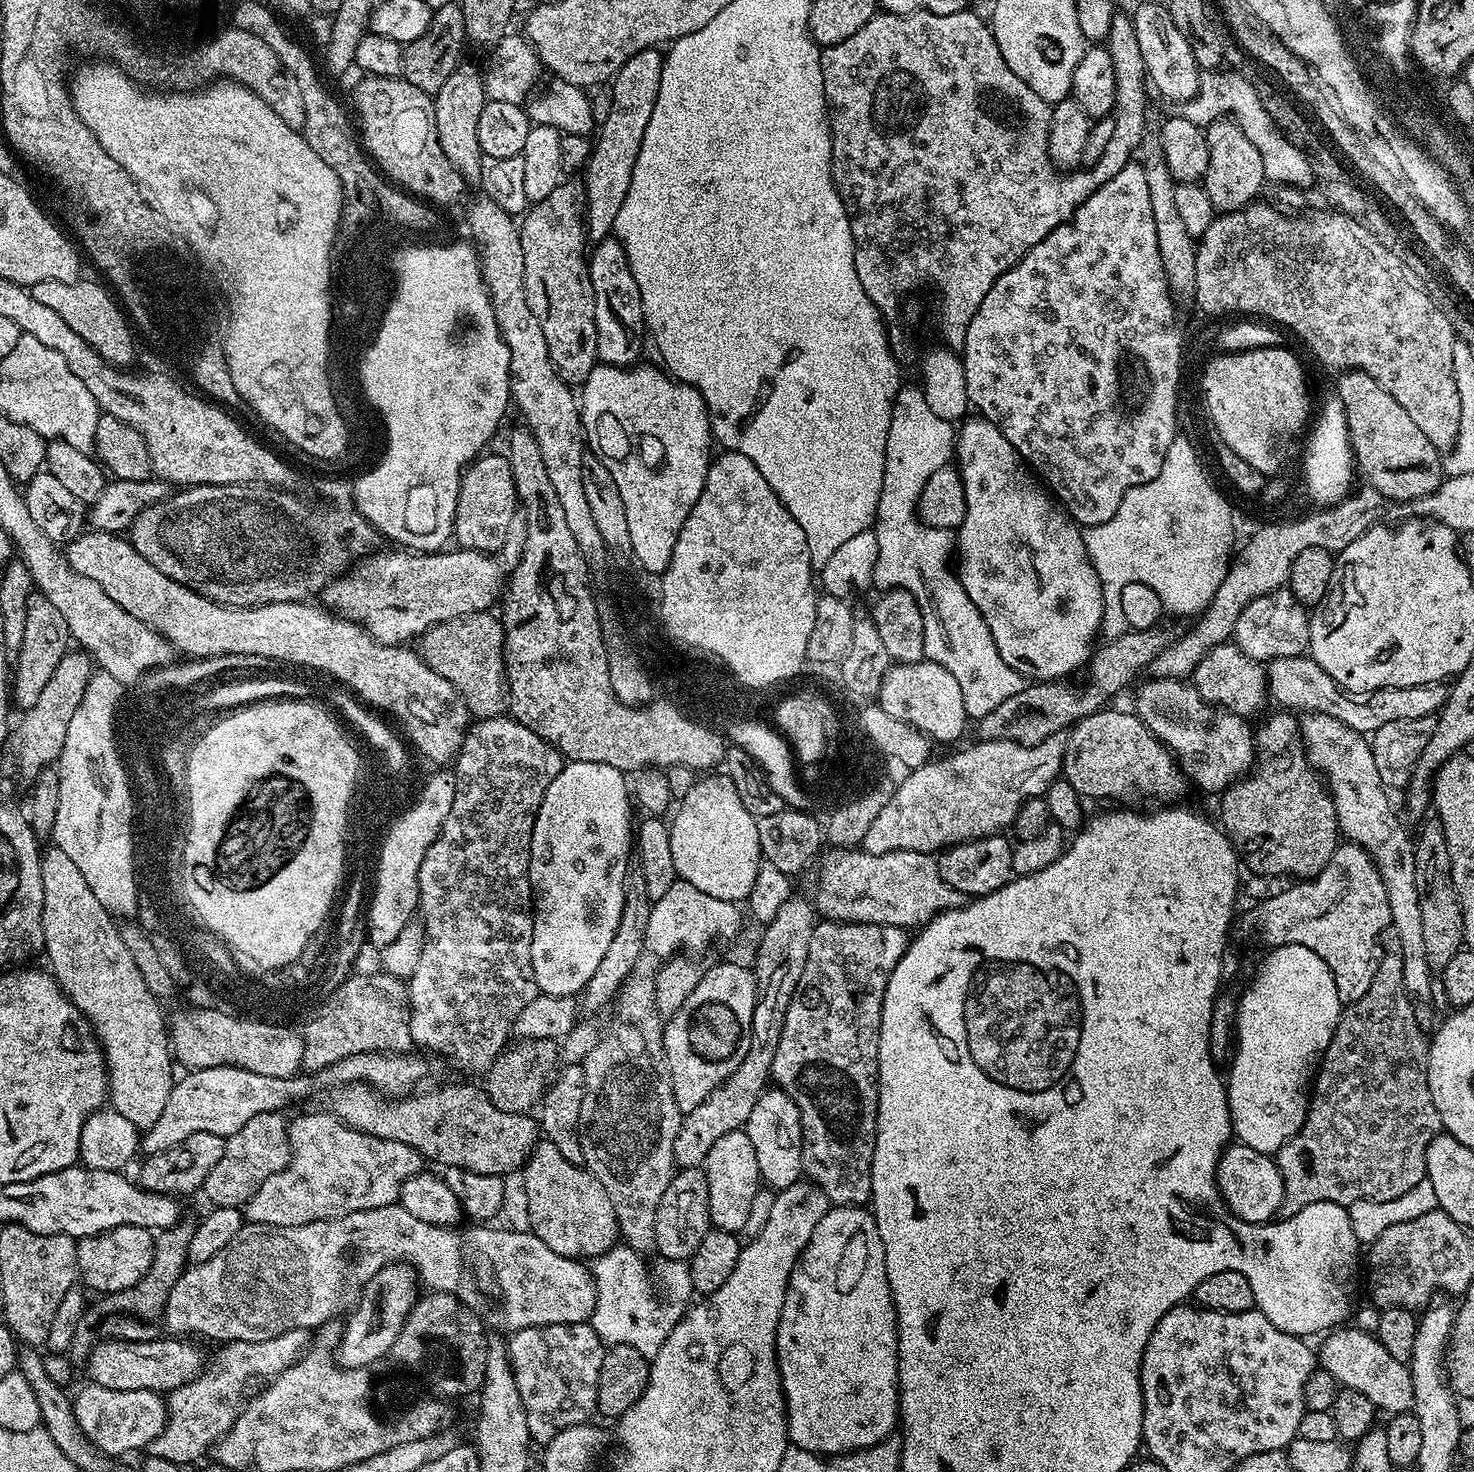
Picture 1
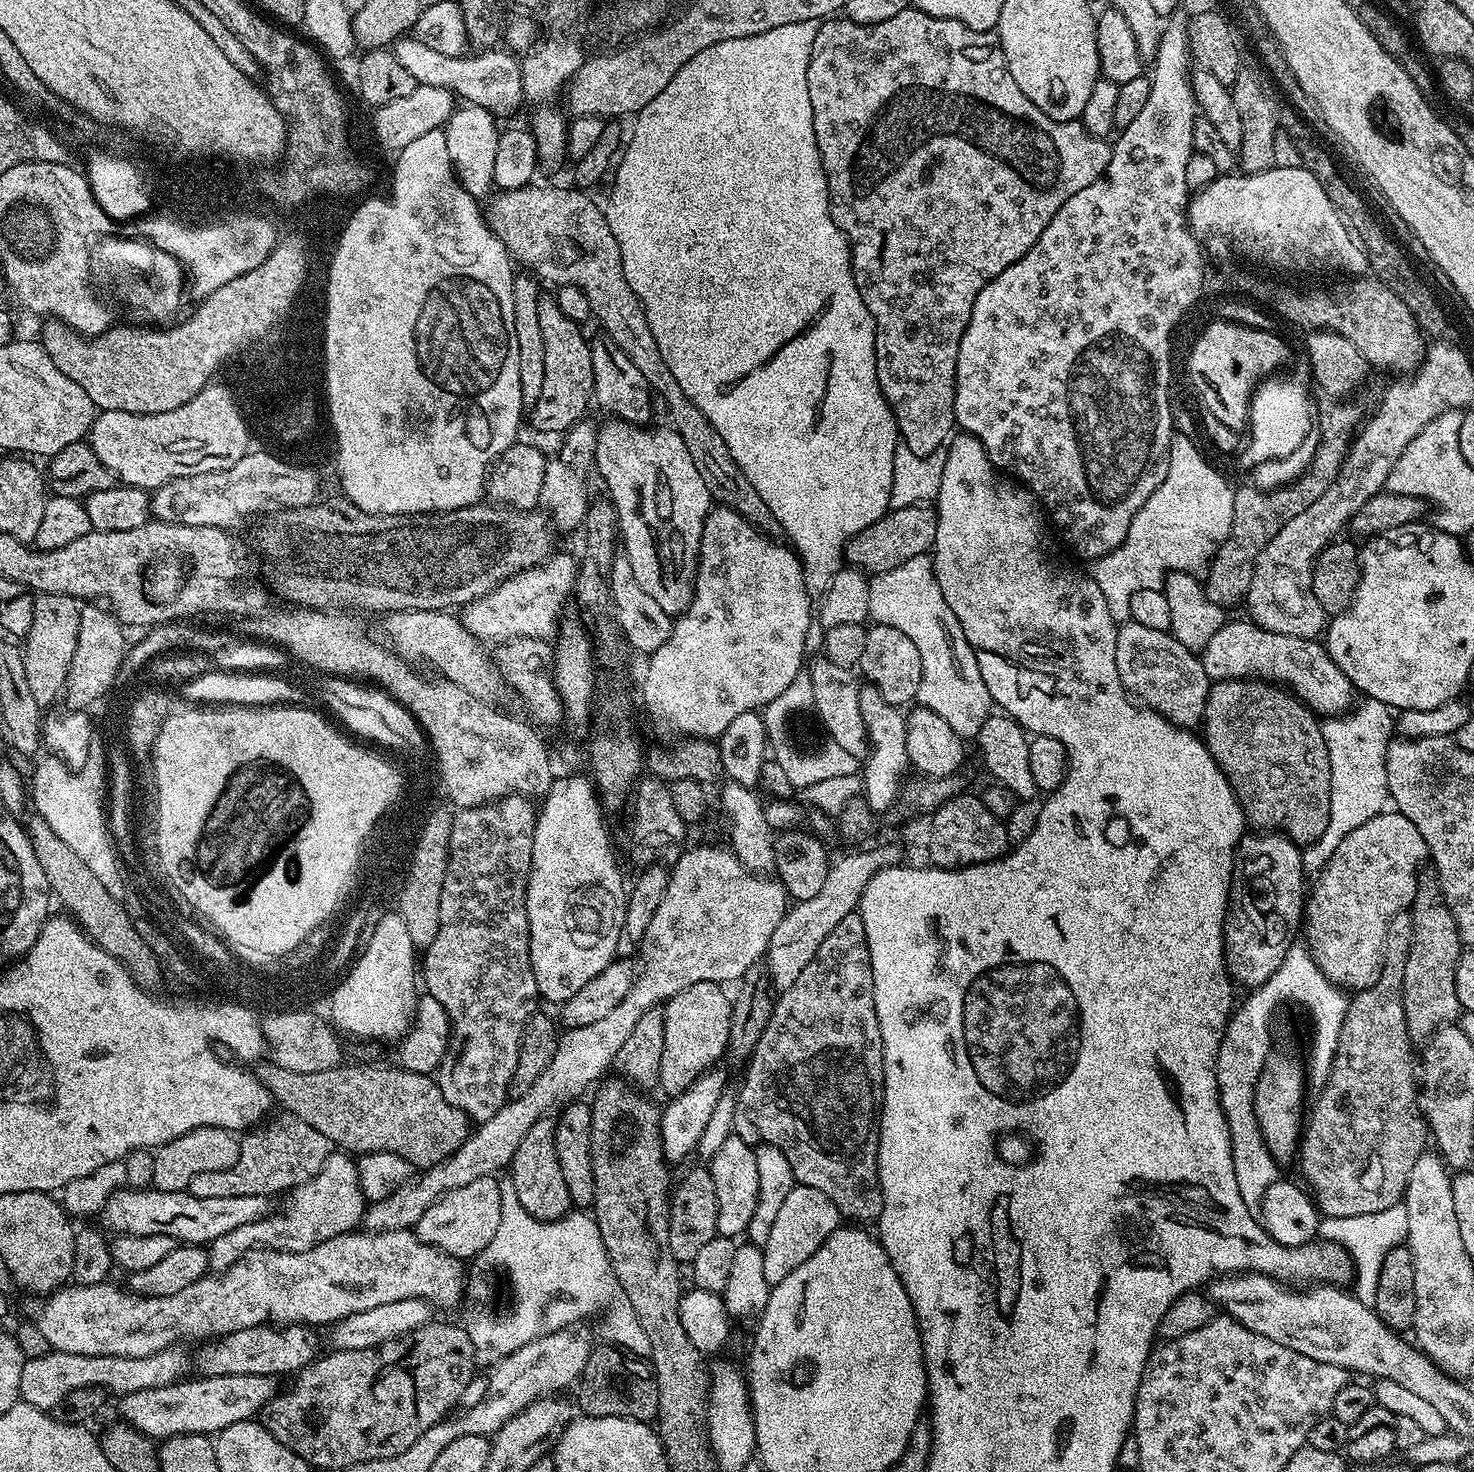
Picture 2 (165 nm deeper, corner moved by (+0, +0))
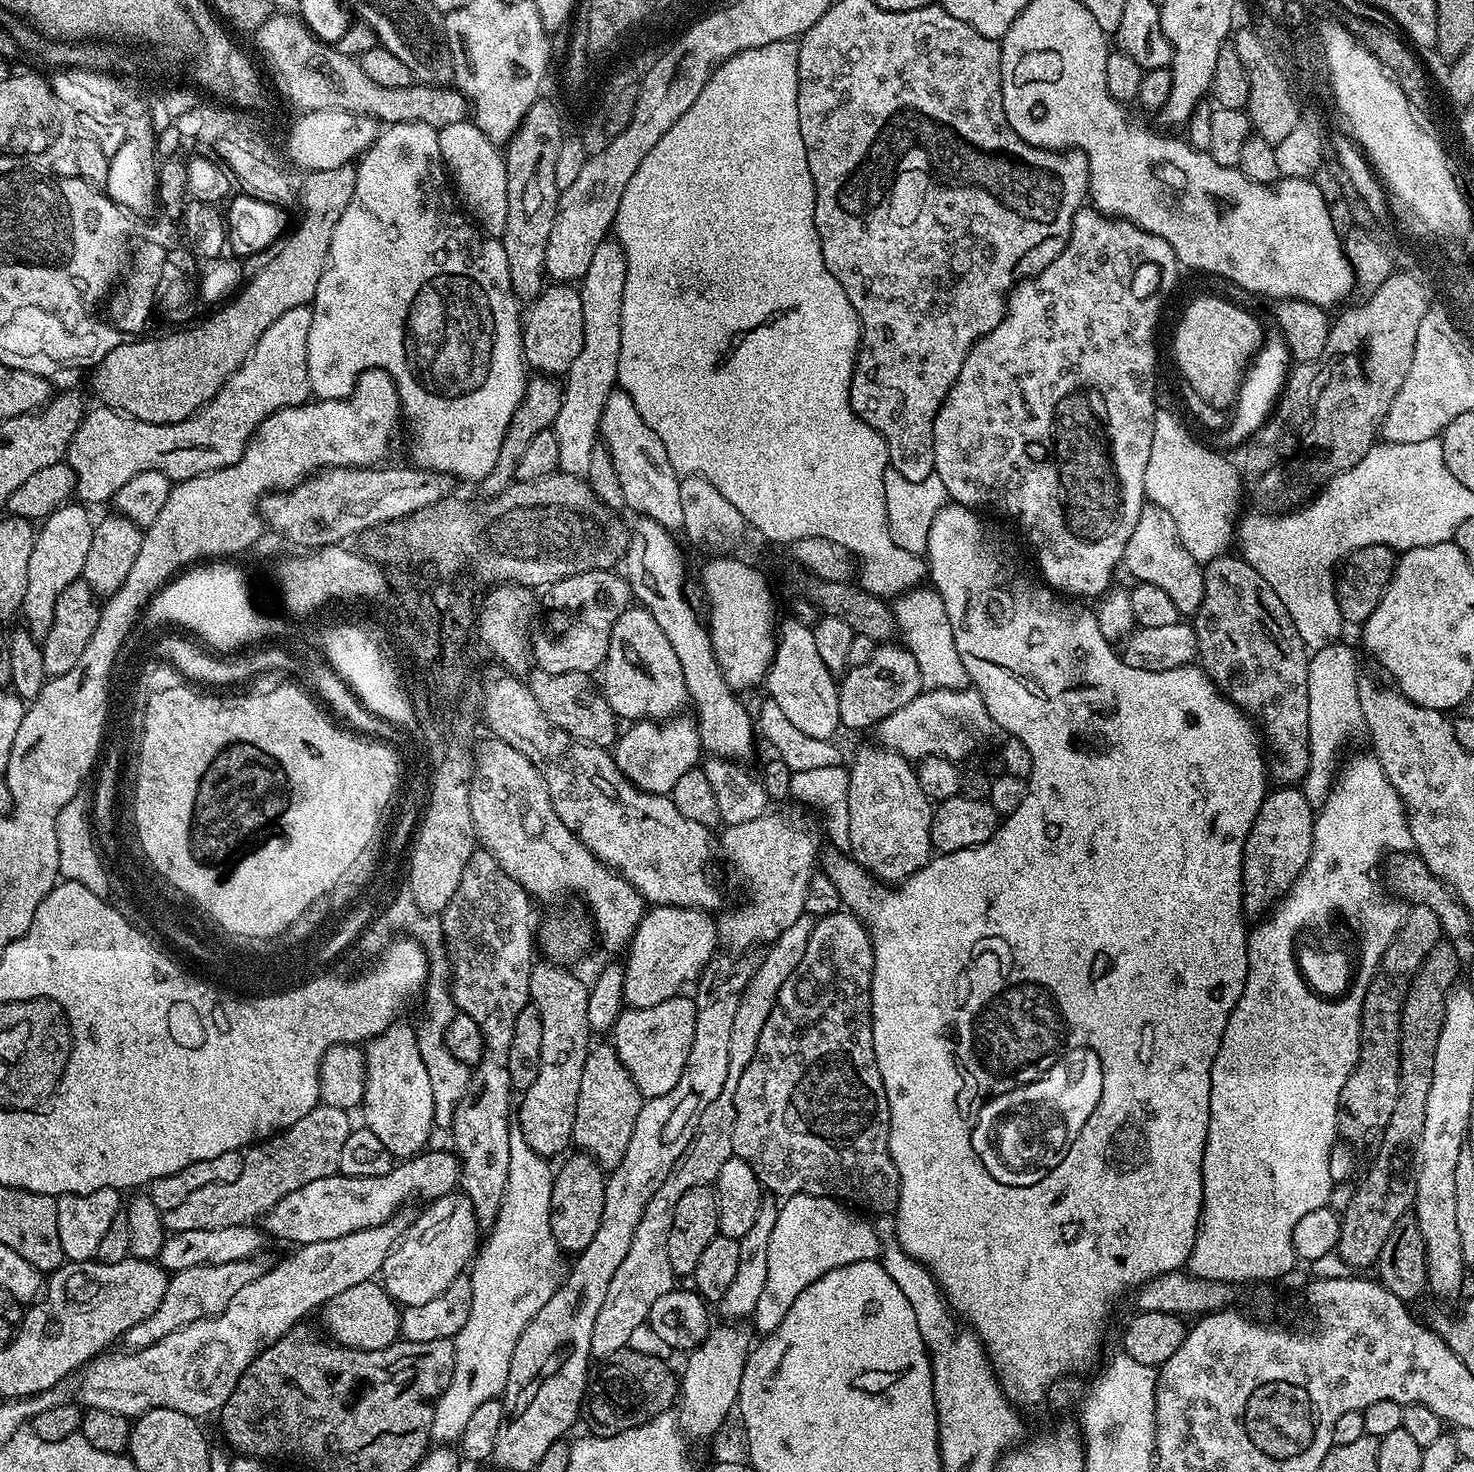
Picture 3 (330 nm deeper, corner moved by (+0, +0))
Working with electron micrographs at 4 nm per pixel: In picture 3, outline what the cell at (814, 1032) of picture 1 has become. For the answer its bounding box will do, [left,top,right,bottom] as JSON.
[732,910,900,1214]

